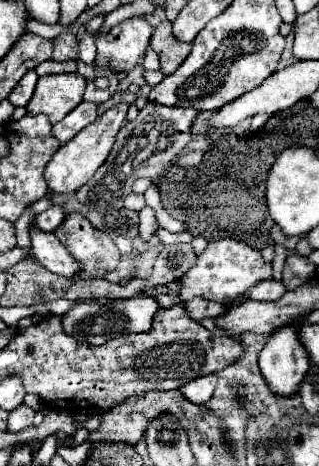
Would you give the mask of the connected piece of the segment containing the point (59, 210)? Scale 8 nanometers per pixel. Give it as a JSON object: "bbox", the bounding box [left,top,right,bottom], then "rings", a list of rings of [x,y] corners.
{"bbox":[35,205,65,231],"rings":[[[53,205],[51,209],[43,211],[41,215],[37,215],[35,219],[35,227],[39,231],[55,231],[55,227],[65,219],[65,211],[61,205]]]}

